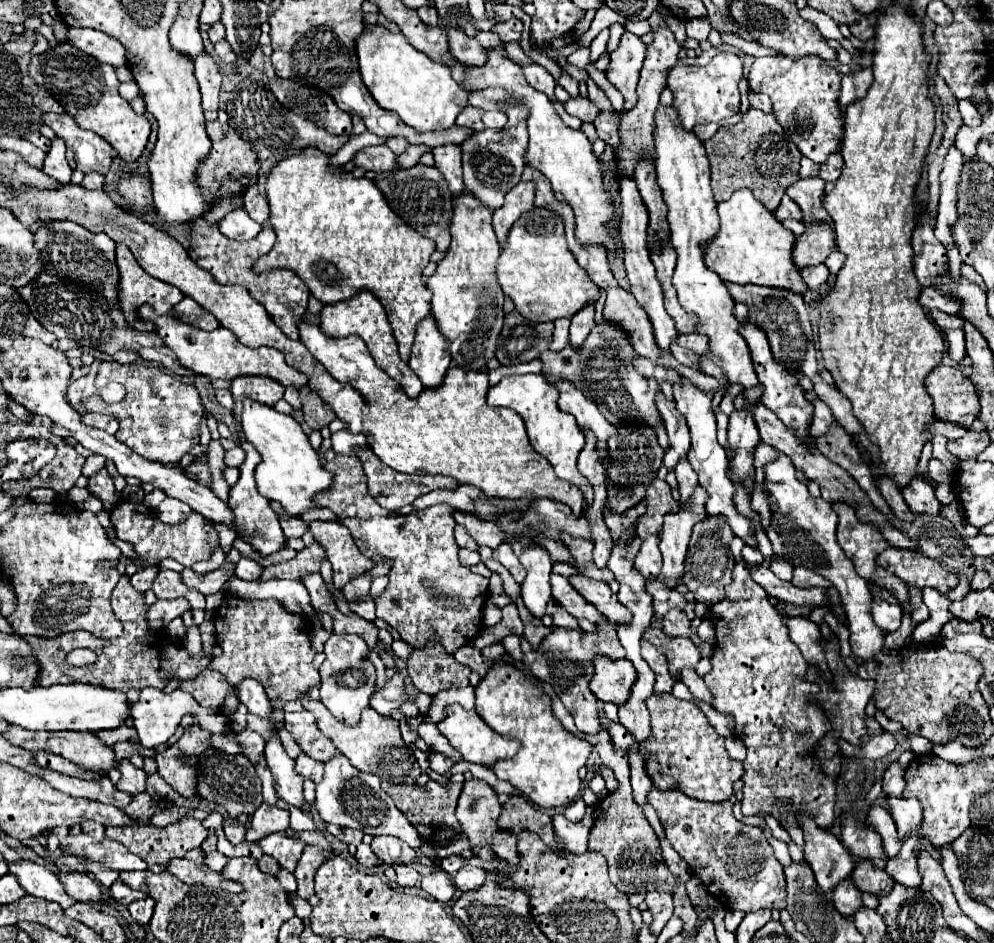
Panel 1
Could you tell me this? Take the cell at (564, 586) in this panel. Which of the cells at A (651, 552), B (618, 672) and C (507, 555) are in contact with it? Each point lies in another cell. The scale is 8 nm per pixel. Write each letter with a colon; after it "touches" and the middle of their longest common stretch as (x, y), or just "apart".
A: apart
B: apart
C: apart

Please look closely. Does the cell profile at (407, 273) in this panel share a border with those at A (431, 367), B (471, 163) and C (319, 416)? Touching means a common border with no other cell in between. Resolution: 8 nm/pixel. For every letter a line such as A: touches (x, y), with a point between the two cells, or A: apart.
A: touches (414, 335)
B: apart
C: apart

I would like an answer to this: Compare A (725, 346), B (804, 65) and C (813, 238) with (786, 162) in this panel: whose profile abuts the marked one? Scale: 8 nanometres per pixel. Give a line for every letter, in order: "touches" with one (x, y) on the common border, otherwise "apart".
A: touches (710, 173)
B: touches (787, 134)
C: apart

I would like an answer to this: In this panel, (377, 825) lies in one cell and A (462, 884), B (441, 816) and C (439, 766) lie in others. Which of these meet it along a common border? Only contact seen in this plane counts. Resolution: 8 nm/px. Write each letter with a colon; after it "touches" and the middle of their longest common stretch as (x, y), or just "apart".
A: apart
B: touches (401, 811)
C: apart

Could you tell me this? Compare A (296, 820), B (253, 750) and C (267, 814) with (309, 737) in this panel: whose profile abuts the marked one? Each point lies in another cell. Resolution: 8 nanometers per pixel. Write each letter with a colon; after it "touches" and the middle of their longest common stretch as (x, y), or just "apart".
A: apart
B: apart
C: apart

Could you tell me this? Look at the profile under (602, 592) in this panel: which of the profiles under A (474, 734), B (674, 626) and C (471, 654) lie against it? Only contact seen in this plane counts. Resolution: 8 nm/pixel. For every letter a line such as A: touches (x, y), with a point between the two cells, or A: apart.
A: apart
B: apart
C: apart

